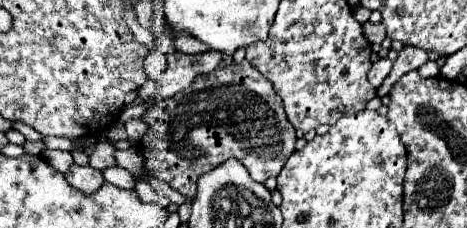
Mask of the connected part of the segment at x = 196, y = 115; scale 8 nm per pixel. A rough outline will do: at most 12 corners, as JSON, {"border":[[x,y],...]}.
{"border":[[247,59],[147,109],[147,171],[187,199],[231,157],[257,183],[295,151]]}

